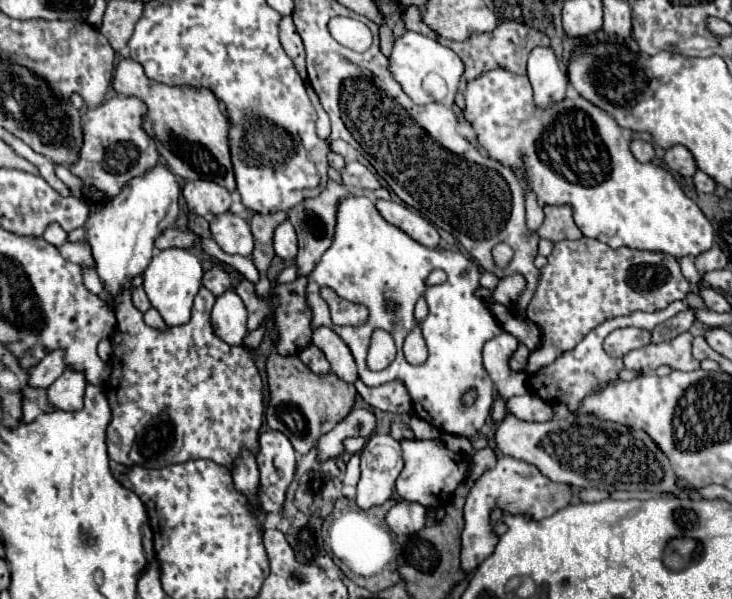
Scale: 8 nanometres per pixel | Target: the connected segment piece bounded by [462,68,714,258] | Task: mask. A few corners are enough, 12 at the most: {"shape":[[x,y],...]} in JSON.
{"shape":[[470,80],[462,114],[584,236],[674,258],[712,224],[582,96]]}

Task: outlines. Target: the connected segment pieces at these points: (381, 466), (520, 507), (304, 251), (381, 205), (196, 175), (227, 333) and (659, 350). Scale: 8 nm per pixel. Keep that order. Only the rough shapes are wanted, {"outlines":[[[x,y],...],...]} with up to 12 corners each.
{"outlines":[[[372,434],[360,450],[356,504],[384,504],[402,472],[400,442]],[[498,456],[464,506],[462,568],[494,552],[490,510],[542,520],[566,508],[572,486],[524,460]],[[328,180],[320,196],[288,210],[298,276],[330,248],[336,206],[350,192]],[[376,200],[388,224],[428,248],[438,246],[437,229],[412,207]],[[122,58],[114,90],[184,180],[236,190],[228,118],[208,88],[152,82]],[[234,290],[216,296],[214,332],[232,346],[248,334],[246,306]],[[692,334],[664,344],[646,344],[628,352],[624,366],[652,372],[662,364],[672,370],[698,370],[690,354]]]}

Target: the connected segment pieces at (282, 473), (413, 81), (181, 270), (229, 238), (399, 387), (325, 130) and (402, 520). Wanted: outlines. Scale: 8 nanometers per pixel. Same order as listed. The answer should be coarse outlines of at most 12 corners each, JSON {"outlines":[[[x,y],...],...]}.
{"outlines":[[[276,430],[262,432],[258,502],[278,512],[296,472],[296,452]],[[406,30],[392,78],[416,104],[454,104],[464,64],[438,40]],[[158,250],[144,270],[150,304],[168,326],[190,320],[202,286],[198,256]],[[218,214],[212,238],[226,254],[252,254],[250,226],[238,214]],[[358,378],[358,394],[378,410],[394,414],[412,410],[400,380],[366,388]],[[310,84],[306,90],[318,115],[317,134],[326,140],[331,132],[329,117]],[[400,500],[386,512],[396,536],[428,524],[422,504]]]}

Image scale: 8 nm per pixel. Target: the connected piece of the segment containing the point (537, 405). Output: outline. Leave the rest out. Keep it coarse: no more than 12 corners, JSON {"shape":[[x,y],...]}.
{"shape":[[532,394],[508,398],[506,414],[546,422],[552,406]]}

